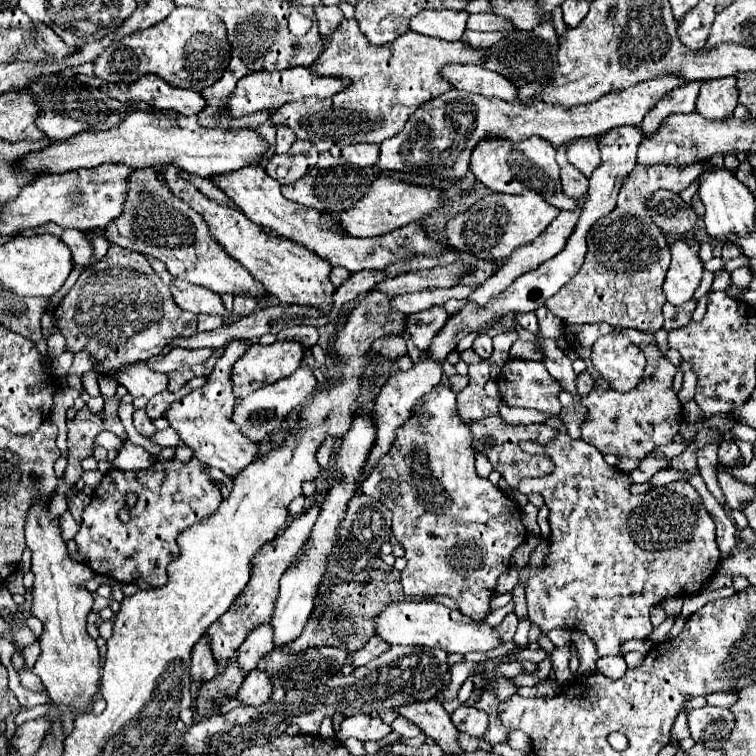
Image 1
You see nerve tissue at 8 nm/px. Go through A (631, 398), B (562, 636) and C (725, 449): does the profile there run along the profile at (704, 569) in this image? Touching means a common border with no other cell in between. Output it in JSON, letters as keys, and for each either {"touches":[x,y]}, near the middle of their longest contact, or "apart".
{"A":{"touches":[593,446]},"B":{"touches":[558,627]},"C":"apart"}

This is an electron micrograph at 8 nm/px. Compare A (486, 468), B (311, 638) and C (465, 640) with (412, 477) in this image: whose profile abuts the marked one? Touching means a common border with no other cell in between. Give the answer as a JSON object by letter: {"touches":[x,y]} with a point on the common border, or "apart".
{"A":{"touches":[476,470]},"B":{"touches":[402,586]},"C":{"touches":[469,617]}}

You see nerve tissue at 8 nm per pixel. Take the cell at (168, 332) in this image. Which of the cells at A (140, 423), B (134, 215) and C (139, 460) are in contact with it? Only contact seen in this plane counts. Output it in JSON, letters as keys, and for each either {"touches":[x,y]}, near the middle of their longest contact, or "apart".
{"A":"apart","B":{"touches":[126,248]},"C":"apart"}

